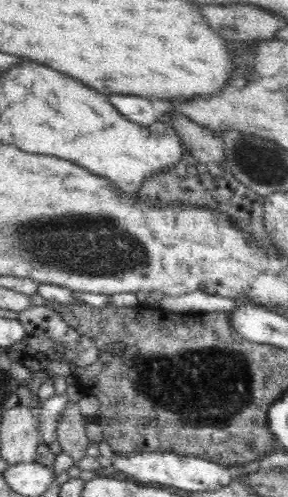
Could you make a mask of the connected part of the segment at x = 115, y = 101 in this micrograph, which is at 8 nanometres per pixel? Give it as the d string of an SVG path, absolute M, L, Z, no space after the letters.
M110 95L108 99L124 117L143 126L149 126L157 121L161 112L161 107L151 104L143 96Z

